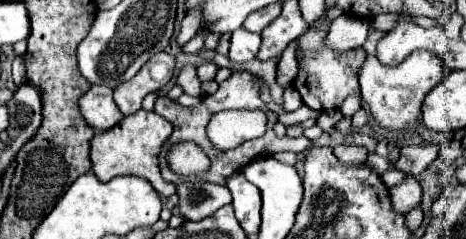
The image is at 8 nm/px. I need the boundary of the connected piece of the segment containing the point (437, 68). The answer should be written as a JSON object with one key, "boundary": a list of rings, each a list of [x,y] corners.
{"boundary":[[[428,50],[412,52],[398,66],[382,66],[376,56],[367,54],[366,62],[360,68],[362,102],[368,106],[376,126],[394,132],[408,132],[418,124],[424,96],[442,80],[442,76],[444,76],[442,60]]]}

